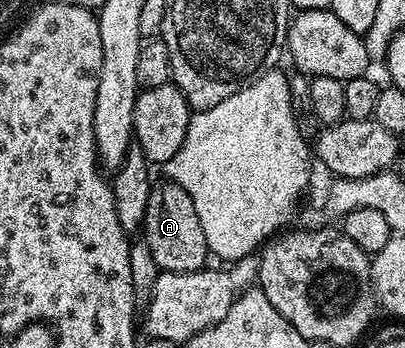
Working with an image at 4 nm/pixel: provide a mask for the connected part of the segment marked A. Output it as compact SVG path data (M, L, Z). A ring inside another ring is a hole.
M171 181L157 182L148 195L146 217L142 228L142 241L150 245L150 253L161 271L190 273L205 270L210 252L206 245L206 233L202 233L202 221L194 210L194 201L186 189Z

